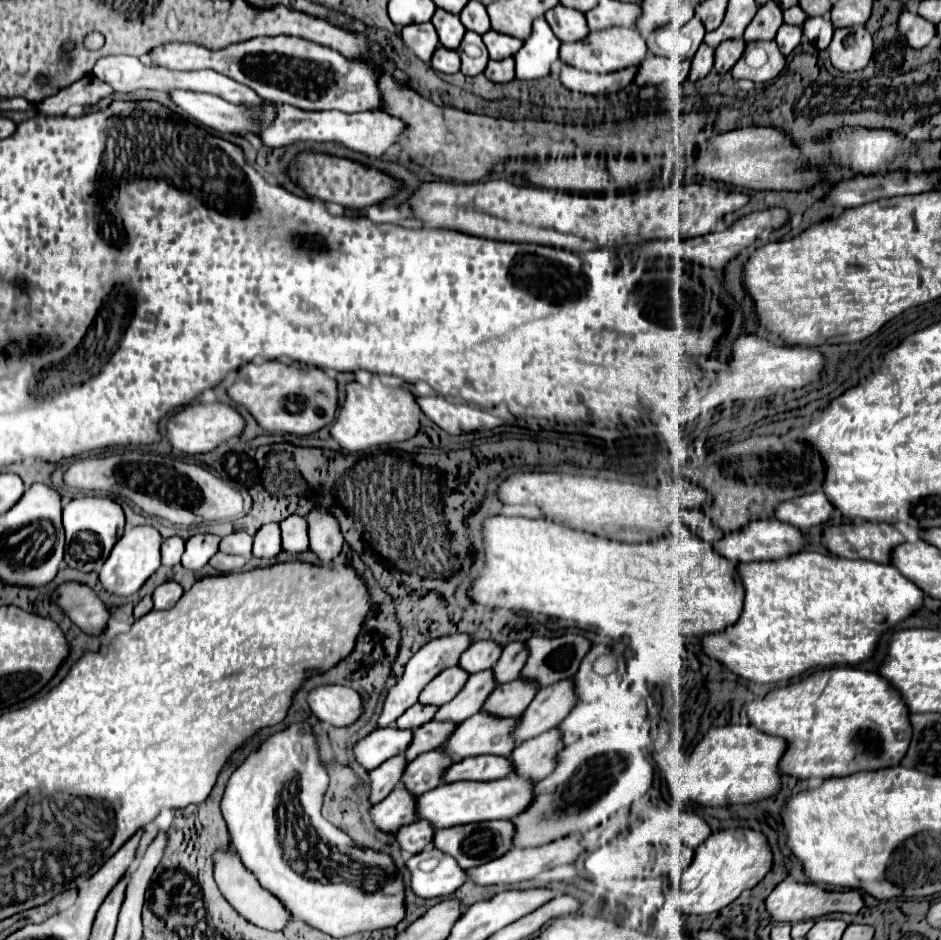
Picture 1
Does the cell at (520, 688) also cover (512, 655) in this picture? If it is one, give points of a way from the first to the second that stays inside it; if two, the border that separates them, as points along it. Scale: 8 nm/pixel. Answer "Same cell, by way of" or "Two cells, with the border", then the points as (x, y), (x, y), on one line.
Two cells, with the border (497, 685), (509, 683), (510, 681), (513, 681), (514, 679), (517, 679), (521, 676)

